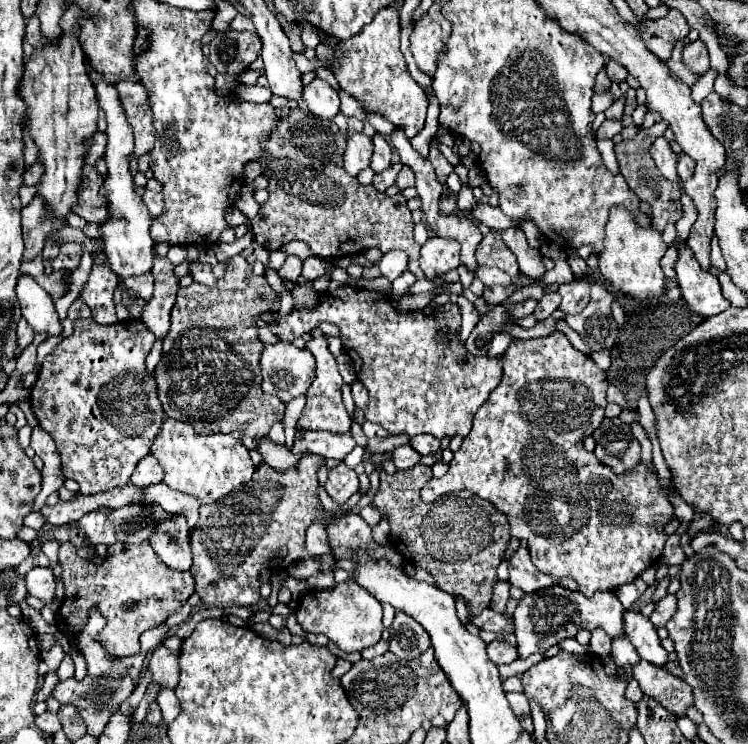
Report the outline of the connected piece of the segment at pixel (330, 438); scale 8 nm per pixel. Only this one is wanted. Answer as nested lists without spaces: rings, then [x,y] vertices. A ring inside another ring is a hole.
[[[314,431],[314,433],[306,433],[306,437],[302,437],[302,441],[294,441],[294,449],[292,453],[298,451],[310,451],[310,453],[318,453],[326,459],[336,459],[336,461],[344,461],[344,457],[356,447],[356,441],[352,437],[352,433],[342,433],[342,435],[334,435],[334,433],[326,433],[326,431]]]

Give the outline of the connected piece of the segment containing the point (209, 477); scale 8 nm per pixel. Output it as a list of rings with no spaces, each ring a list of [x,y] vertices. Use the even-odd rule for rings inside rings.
[[[166,419],[162,425],[160,435],[156,437],[152,451],[150,451],[164,469],[164,483],[172,489],[184,491],[200,499],[202,505],[214,503],[226,497],[234,485],[248,483],[254,475],[254,465],[250,461],[248,449],[242,445],[240,439],[228,435],[198,435],[188,423]]]

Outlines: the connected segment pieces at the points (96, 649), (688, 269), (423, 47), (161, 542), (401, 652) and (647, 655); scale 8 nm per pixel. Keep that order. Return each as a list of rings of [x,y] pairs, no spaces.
[[[90,609],[84,631],[76,635],[76,647],[88,663],[88,675],[122,677],[130,673],[130,677],[136,681],[140,677],[144,657],[140,653],[134,657],[112,657],[110,653],[106,653],[106,649],[102,649],[102,645],[98,645],[94,639],[102,631],[102,625],[106,625],[106,619],[96,609]]]
[[[680,241],[678,245],[678,259],[674,263],[674,271],[680,293],[692,311],[710,317],[730,307],[730,301],[720,291],[718,279],[698,265],[686,241]]]
[[[434,3],[430,11],[416,23],[410,35],[410,51],[424,73],[434,73],[434,61],[438,59],[438,53],[442,51],[442,45],[446,43],[448,35],[450,21],[442,17],[440,3]]]
[[[174,515],[166,521],[160,521],[150,535],[150,545],[156,555],[172,569],[188,571],[192,565],[190,553],[190,529],[184,515]]]
[[[396,613],[390,627],[390,651],[400,659],[416,659],[428,649],[428,635],[406,613]]]
[[[626,611],[624,613],[624,633],[638,651],[640,659],[664,667],[668,663],[668,653],[660,645],[660,639],[656,635],[654,625],[650,625],[648,617],[640,615],[638,611]]]

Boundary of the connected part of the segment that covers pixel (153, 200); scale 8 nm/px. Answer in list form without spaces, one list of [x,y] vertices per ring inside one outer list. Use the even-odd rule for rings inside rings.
[[[144,191],[144,195],[142,195],[142,201],[146,203],[146,207],[150,209],[150,213],[154,215],[154,217],[158,217],[160,215],[160,211],[162,211],[162,195],[158,193],[158,191]]]

